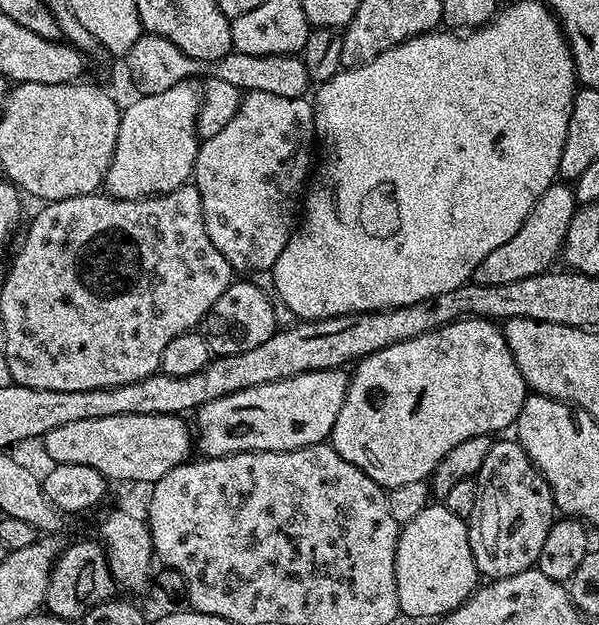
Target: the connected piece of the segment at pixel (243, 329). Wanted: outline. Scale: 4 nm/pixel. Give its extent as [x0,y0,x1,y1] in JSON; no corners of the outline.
[200,278,279,357]

